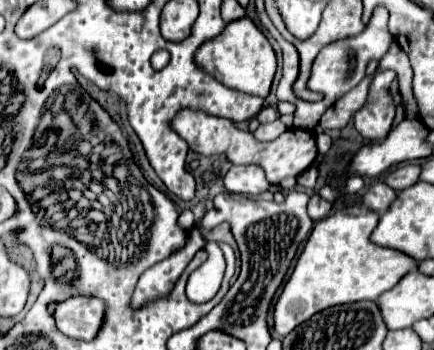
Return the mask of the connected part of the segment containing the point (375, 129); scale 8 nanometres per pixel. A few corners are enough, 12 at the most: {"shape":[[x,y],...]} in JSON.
{"shape":[[376,75],[366,103],[354,113],[364,139],[384,139],[394,121],[390,85]]}

